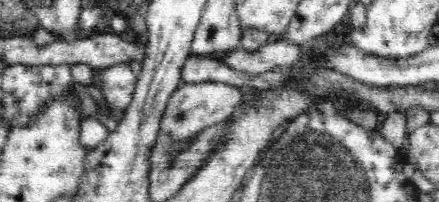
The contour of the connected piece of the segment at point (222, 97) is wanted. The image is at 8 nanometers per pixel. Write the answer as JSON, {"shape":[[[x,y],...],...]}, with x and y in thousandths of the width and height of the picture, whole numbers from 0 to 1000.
{"shape":[[[506,406],[412,416],[385,490],[369,574],[362,649],[387,658],[396,698],[417,698],[460,653],[476,624],[524,589],[551,515],[551,446]]]}

